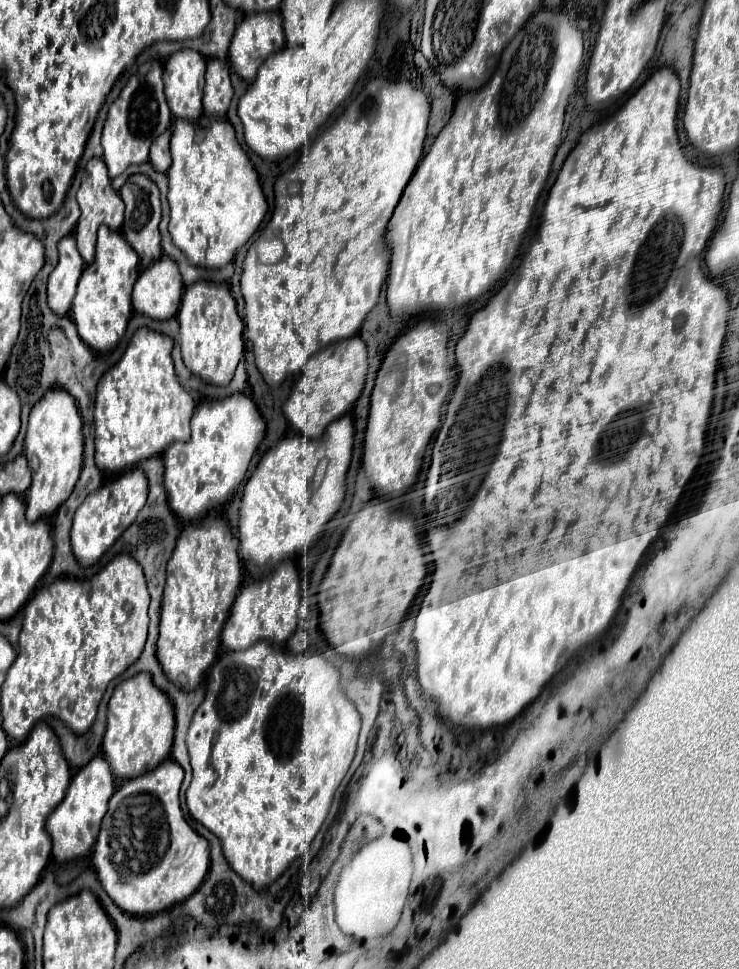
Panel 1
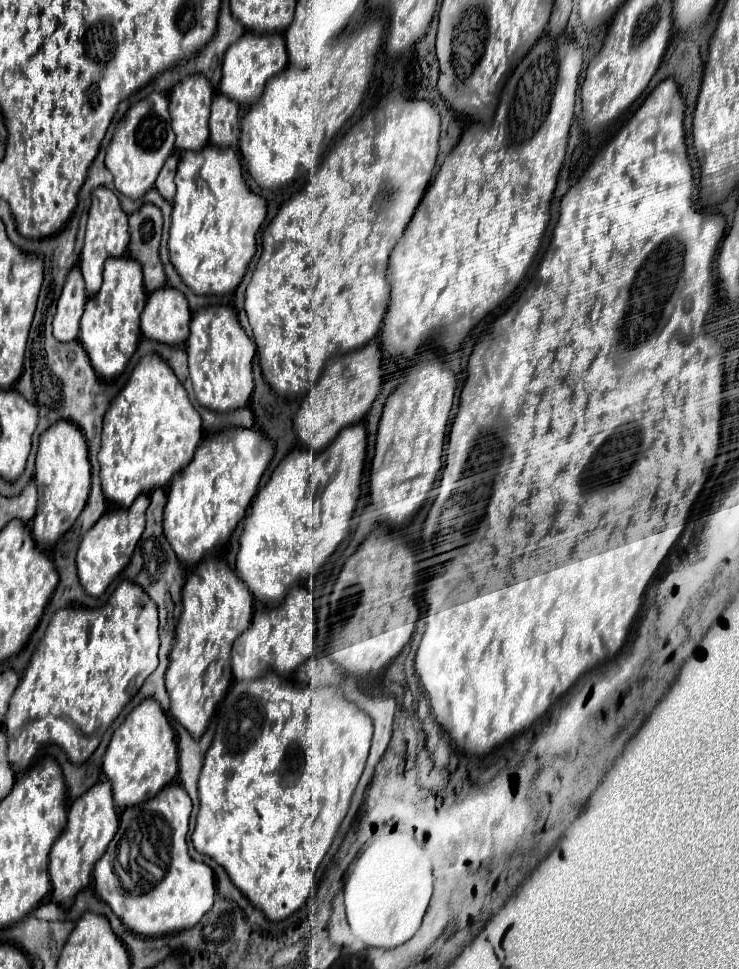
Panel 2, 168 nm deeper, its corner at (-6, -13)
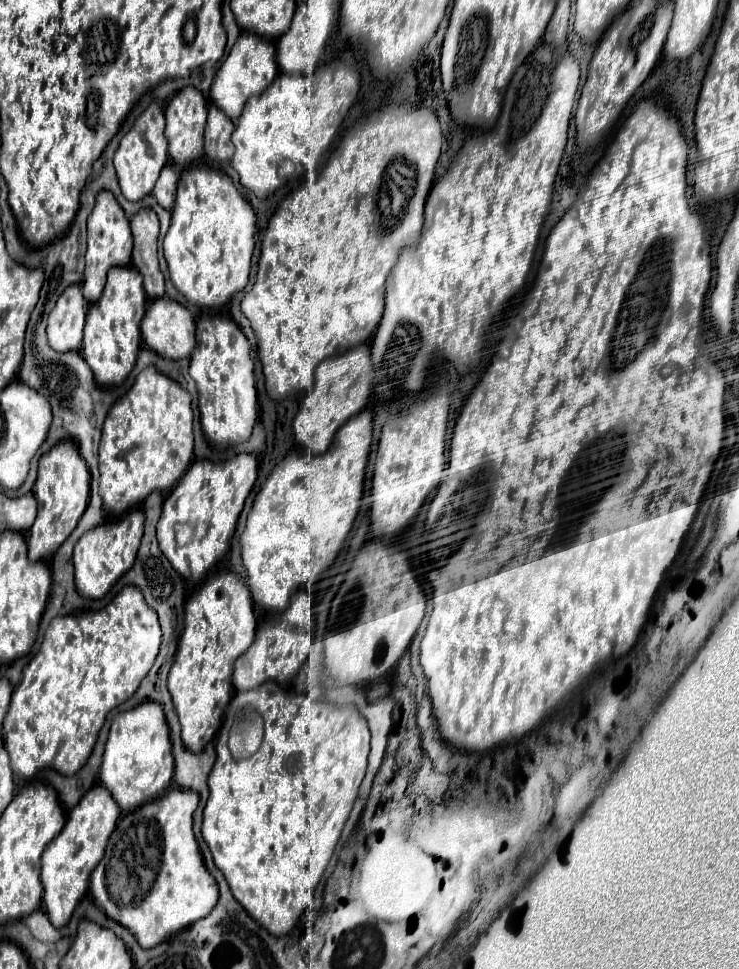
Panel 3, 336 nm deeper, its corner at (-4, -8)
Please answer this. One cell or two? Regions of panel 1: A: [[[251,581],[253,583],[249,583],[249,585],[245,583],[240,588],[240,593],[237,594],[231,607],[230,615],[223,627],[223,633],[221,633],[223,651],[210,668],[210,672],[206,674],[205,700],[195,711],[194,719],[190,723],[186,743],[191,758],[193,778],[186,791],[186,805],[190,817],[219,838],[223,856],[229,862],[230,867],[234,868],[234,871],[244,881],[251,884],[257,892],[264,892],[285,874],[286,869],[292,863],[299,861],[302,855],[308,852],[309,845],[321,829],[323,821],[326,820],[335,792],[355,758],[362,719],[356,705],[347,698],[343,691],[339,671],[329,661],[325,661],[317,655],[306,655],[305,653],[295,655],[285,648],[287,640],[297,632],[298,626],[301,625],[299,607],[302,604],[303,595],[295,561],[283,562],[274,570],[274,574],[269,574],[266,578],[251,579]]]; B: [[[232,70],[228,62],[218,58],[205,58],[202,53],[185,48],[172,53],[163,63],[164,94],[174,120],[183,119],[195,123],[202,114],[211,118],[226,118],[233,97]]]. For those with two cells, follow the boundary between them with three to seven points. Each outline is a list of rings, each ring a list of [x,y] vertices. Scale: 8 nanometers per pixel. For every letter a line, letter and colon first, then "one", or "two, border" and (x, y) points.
A: two, border (284, 647), (268, 641), (257, 641), (243, 650), (223, 651)
B: two, border (207, 59), (201, 98), (203, 112)

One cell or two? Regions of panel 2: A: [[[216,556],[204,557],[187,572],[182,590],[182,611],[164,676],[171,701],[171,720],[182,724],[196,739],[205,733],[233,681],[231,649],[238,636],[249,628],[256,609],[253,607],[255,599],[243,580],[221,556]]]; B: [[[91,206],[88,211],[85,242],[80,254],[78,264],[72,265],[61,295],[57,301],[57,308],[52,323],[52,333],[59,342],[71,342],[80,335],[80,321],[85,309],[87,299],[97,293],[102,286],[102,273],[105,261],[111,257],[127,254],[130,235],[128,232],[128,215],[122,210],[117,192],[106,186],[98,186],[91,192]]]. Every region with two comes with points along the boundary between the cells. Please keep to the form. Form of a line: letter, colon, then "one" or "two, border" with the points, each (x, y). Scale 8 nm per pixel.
A: one
B: two, border (78, 264), (85, 291), (89, 295)

